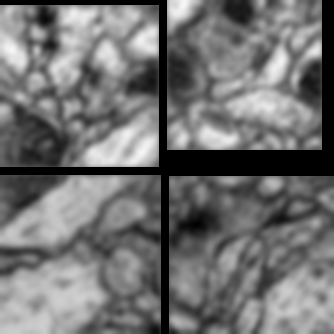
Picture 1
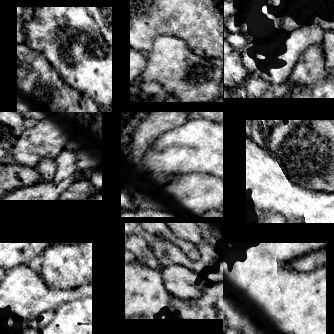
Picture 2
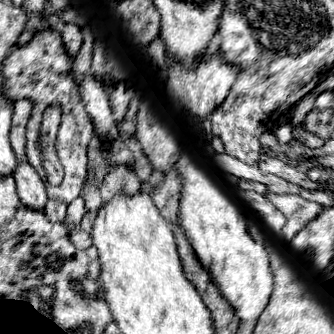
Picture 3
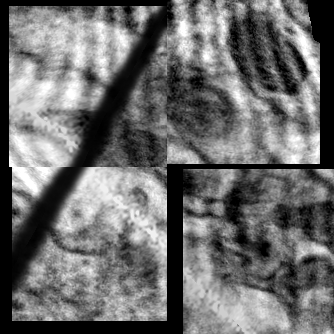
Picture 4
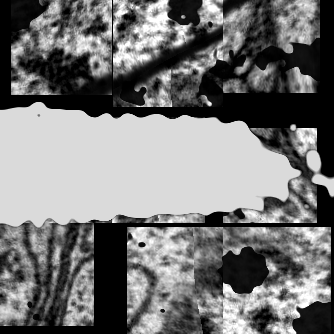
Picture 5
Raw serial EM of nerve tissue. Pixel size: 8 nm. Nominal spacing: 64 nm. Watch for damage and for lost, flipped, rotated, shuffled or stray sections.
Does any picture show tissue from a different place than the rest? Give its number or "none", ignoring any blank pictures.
5

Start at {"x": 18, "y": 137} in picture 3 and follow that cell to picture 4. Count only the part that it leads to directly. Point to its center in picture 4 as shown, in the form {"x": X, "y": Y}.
{"x": 72, "y": 315}

